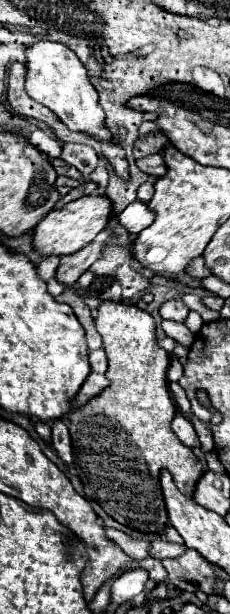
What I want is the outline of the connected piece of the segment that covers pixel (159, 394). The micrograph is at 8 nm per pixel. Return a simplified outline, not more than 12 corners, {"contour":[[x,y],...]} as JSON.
{"contour":[[104,302],[110,386],[72,410],[86,498],[162,534],[160,472],[204,474],[170,428],[154,318]]}

